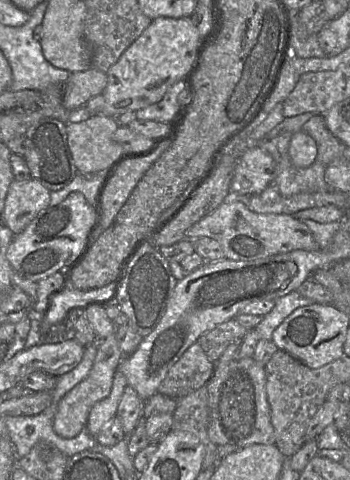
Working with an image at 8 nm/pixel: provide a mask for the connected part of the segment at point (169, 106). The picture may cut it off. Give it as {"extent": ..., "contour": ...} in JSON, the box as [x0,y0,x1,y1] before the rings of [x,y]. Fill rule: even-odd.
{"extent":[136,80,186,122],"contour":[[[179,80],[166,91],[162,99],[136,111],[136,119],[157,122],[172,122],[179,112],[181,96],[186,90],[186,83]]]}

